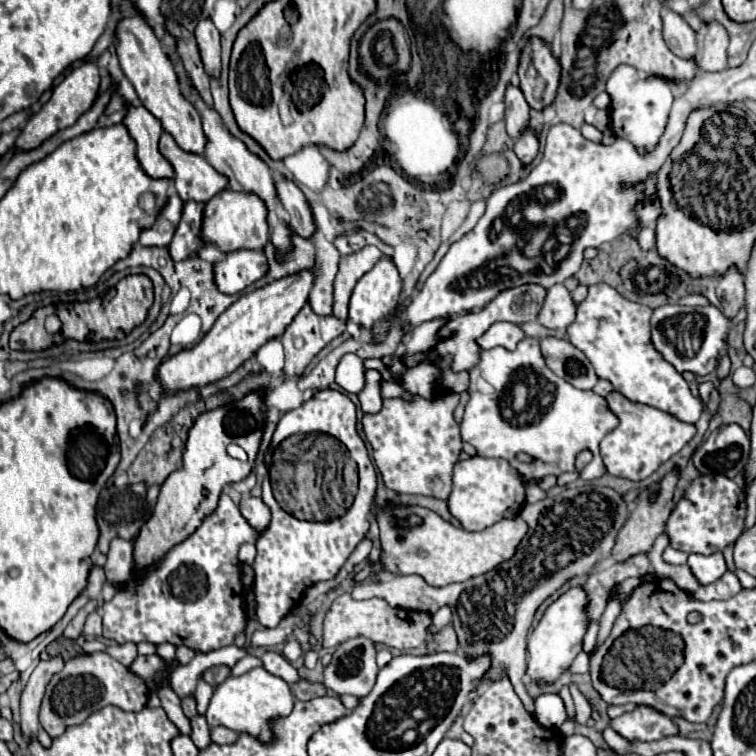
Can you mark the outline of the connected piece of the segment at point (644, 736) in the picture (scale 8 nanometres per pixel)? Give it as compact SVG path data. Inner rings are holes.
M639 706L633 712L627 712L611 720L611 728L629 740L643 740L643 742L661 740L665 736L673 736L679 732L671 718L649 706Z

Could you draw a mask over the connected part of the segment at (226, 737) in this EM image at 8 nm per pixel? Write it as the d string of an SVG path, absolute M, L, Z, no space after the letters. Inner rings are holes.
M215 726L215 728L211 728L211 740L215 744L233 744L233 740L237 740L237 732L233 732L225 726Z

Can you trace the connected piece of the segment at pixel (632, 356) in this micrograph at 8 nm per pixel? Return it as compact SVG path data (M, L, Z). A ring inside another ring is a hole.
M599 282L589 286L589 296L577 306L577 318L567 328L567 338L593 364L599 378L613 384L617 392L633 402L649 404L671 412L681 422L695 424L703 412L701 398L695 398L685 378L655 350L651 342L651 308L623 298L615 288Z

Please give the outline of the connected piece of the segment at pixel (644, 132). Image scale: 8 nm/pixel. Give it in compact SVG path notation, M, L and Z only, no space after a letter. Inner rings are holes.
M621 64L611 72L605 92L611 96L609 110L611 110L611 128L615 130L615 136L633 142L641 150L653 150L657 146L657 140L661 138L661 132L665 130L665 122L673 104L669 82L659 76L643 78L637 74L633 66Z

